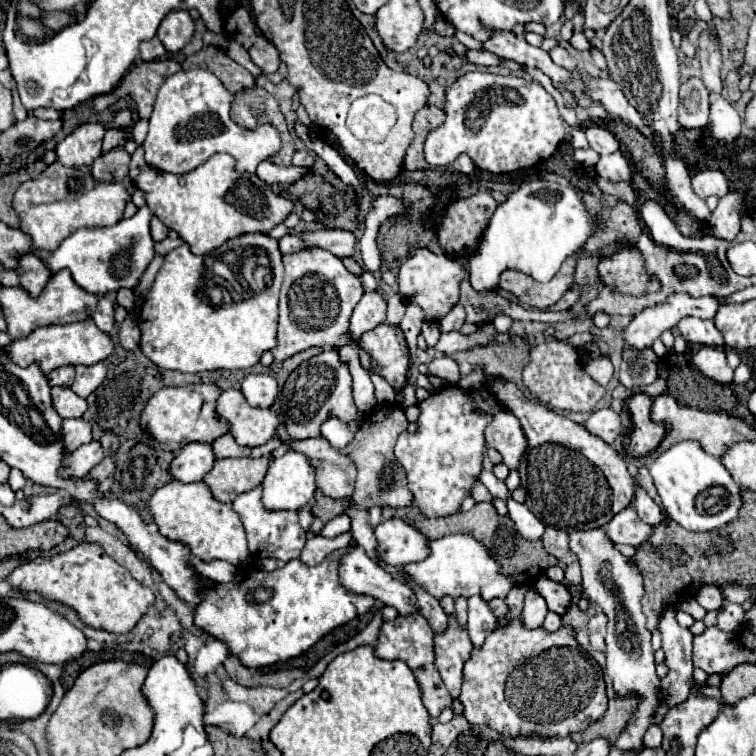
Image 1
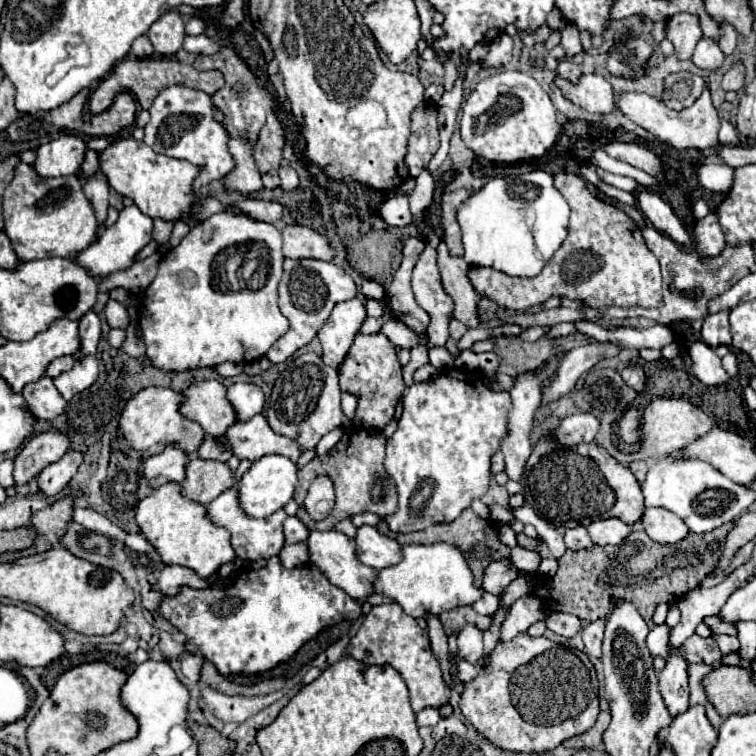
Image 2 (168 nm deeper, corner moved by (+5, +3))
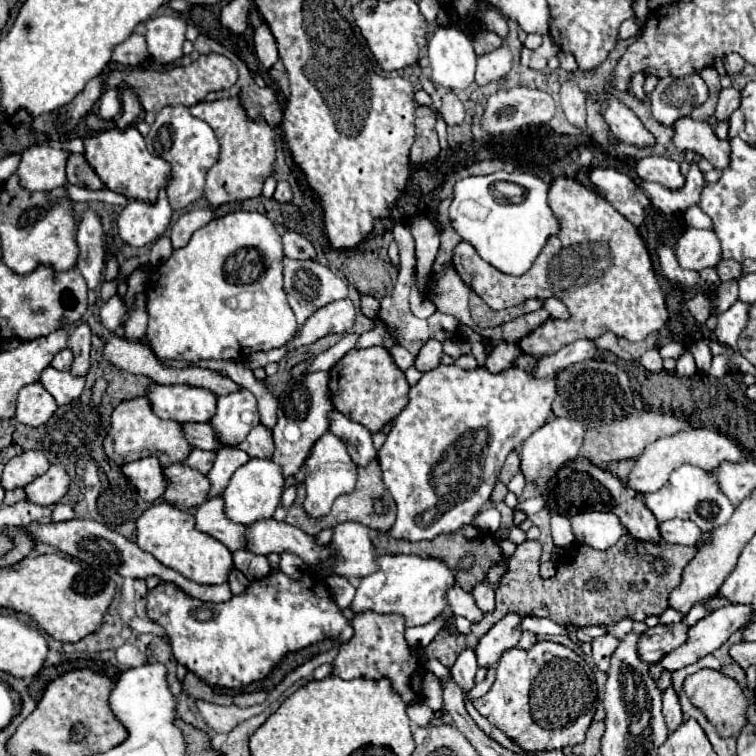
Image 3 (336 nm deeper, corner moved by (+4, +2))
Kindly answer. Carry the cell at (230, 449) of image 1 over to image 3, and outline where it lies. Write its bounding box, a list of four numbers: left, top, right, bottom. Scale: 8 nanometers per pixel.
[185,448,217,474]

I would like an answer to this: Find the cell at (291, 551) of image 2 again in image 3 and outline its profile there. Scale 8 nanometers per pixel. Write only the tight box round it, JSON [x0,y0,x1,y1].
[233,550,271,580]

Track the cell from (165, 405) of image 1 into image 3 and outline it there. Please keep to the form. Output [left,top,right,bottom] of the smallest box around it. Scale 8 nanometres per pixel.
[103,396,191,466]

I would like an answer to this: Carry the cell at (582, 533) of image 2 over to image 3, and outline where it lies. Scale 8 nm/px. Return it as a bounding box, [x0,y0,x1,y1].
[551,512,575,548]

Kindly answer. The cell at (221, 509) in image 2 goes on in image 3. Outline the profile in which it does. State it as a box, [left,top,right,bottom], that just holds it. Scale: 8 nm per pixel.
[195,498,245,552]

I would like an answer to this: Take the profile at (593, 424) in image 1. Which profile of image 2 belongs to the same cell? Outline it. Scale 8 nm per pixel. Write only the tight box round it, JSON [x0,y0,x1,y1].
[554,413,600,445]

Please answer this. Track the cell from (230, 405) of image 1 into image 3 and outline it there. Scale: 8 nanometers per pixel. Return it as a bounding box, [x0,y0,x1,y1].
[147,382,217,424]

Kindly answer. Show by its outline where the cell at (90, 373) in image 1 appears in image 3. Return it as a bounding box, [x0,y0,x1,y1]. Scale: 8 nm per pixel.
[39,366,85,406]

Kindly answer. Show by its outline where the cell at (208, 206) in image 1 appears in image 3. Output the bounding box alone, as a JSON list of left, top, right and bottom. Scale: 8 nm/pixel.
[83,126,171,202]

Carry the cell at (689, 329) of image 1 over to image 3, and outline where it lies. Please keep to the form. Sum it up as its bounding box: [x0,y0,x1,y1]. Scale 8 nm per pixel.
[715,300,751,348]

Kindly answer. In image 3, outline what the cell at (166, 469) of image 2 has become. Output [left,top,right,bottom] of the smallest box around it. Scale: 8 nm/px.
[119,456,167,502]

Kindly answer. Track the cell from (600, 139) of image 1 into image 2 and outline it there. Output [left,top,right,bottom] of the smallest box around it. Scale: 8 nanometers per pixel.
[604,141,662,177]

